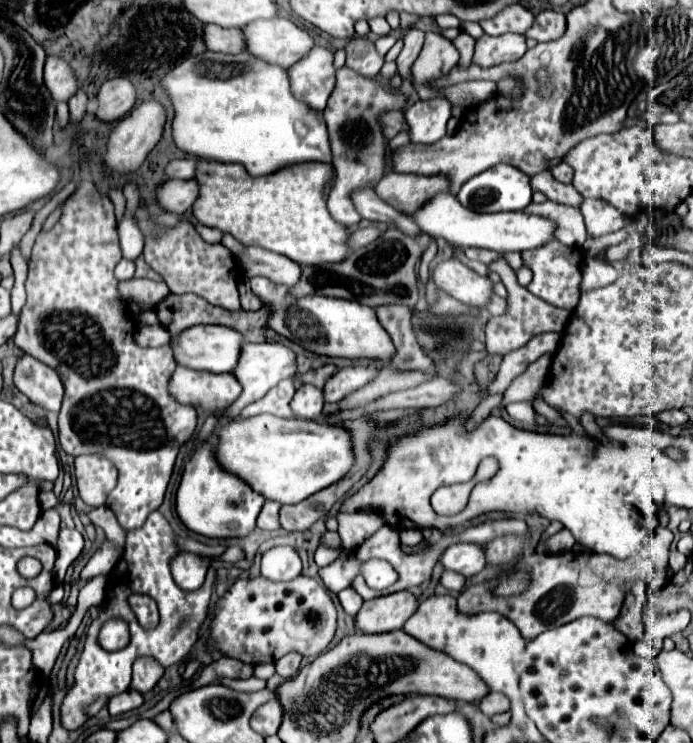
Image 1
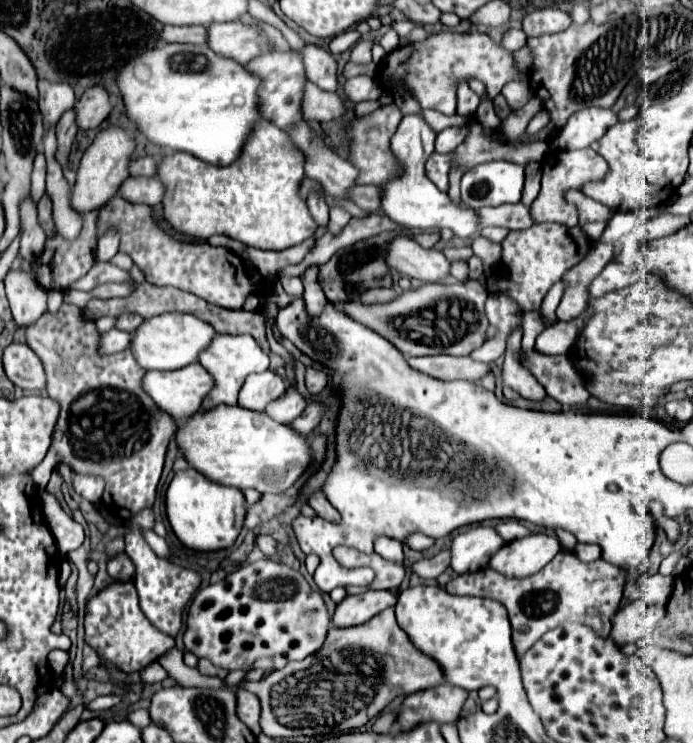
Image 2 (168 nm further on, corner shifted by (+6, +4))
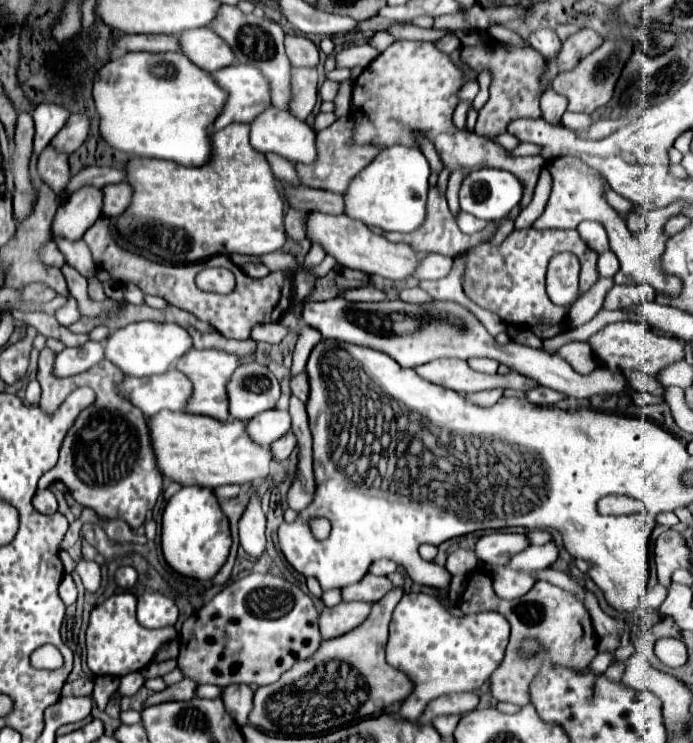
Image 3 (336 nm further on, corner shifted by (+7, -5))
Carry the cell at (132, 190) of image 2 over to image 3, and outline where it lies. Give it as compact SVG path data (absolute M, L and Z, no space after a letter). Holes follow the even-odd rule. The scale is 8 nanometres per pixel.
M116 183L116 185L106 185L104 187L104 215L106 217L116 217L122 215L132 203L132 187L130 183Z

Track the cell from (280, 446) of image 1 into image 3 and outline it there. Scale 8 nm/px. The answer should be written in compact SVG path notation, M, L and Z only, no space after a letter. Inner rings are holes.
M162 411L162 415L148 419L148 425L152 427L152 445L156 447L160 473L180 485L200 485L208 489L222 485L250 485L268 477L276 463L272 449L256 443L246 433L246 423L238 419L220 423L206 415Z

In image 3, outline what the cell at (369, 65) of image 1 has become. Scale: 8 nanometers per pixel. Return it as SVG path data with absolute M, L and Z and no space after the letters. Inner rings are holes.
M326 79L324 85L322 85L322 89L320 89L320 97L322 97L324 101L334 101L334 97L336 97L336 93L338 93L338 87L340 87L340 83Z

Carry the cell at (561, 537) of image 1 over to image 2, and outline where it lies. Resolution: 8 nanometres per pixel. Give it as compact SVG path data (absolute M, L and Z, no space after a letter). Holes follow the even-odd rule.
M533 534L507 542L491 560L489 566L507 578L527 578L541 570L557 552L561 544L549 534Z

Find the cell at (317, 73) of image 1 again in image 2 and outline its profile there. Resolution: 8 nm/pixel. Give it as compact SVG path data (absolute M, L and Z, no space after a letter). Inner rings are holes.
M269 52L253 58L247 62L245 68L249 74L257 74L261 78L261 90L257 90L257 100L261 102L261 114L269 118L273 124L285 128L293 122L303 120L301 116L301 96L303 96L303 82L305 82L305 68L301 62L299 52Z

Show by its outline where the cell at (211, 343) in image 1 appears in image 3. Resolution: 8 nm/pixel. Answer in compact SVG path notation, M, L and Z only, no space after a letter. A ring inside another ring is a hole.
M140 321L130 323L128 327L116 329L106 339L106 359L116 363L126 375L132 377L148 377L148 375L162 375L176 367L176 361L186 355L194 347L192 337L186 329L176 323L154 323L154 321Z

